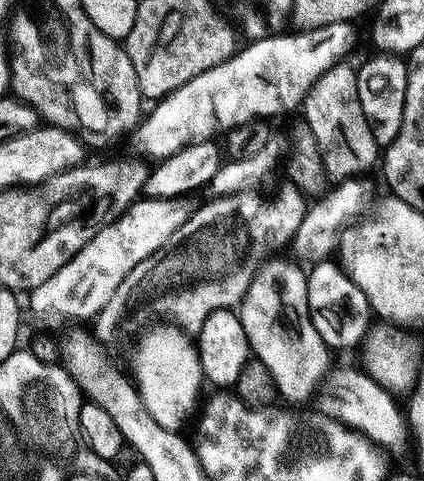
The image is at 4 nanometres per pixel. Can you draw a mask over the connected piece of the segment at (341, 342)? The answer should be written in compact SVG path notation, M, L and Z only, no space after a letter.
M326 259L310 266L312 268L307 272L307 308L311 311L313 326L327 343L328 349L349 348L355 340L355 335L357 340L364 331L363 319L369 315L365 294L347 277L347 273L338 263Z

